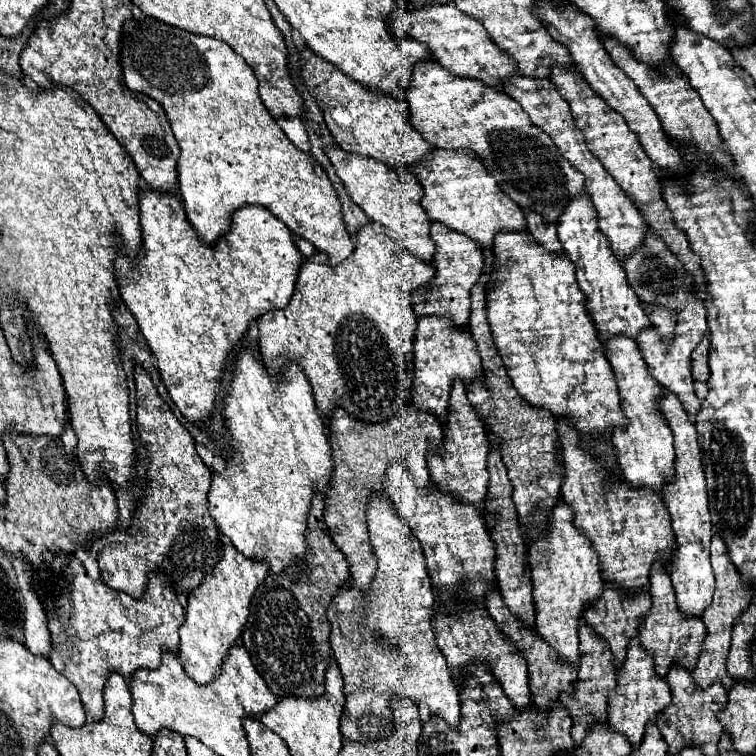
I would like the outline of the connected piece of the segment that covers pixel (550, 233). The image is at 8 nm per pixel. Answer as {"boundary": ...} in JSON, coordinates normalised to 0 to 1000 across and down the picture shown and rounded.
{"boundary":[[[697,282],[697,300],[700,300],[700,308],[705,311],[705,316],[724,332],[731,332],[737,335],[739,340],[745,337],[745,327],[742,327],[742,319],[737,313],[737,298],[726,298],[724,292],[716,292],[716,287],[710,287],[708,282]]]}

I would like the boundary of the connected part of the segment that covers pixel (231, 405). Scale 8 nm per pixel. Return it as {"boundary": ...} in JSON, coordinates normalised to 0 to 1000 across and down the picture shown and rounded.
{"boundary":[[[319,462],[313,467],[311,499],[298,533],[295,549],[300,552],[300,567],[311,599],[300,607],[295,626],[282,626],[276,679],[313,729],[319,729],[324,737],[351,742],[356,747],[356,758],[361,761],[382,758],[382,753],[390,750],[393,737],[409,729],[403,702],[411,663],[417,649],[433,657],[443,615],[435,583],[430,578],[430,562],[422,554],[419,538],[414,536],[414,520],[409,520],[409,504],[403,504],[403,493],[393,493],[393,488],[382,488],[382,493],[377,493],[377,504],[361,504],[348,478],[340,478],[332,470],[332,462]]]}

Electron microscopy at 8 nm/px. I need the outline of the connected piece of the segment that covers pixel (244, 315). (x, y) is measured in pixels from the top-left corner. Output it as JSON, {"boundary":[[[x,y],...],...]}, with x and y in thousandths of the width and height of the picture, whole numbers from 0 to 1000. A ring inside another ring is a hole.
{"boundary":[[[187,250],[187,306],[187,337],[171,343],[157,335],[152,345],[160,393],[168,409],[179,417],[234,541],[247,557],[271,570],[287,536],[287,517],[292,512],[290,496],[295,496],[300,478],[313,467],[329,427],[340,425],[353,411],[374,409],[380,403],[390,382],[401,337],[380,298],[361,287],[351,274],[337,271],[319,274],[308,284],[308,303],[287,321],[287,327],[271,327],[250,298],[239,263],[229,255],[210,255],[202,250]]]}

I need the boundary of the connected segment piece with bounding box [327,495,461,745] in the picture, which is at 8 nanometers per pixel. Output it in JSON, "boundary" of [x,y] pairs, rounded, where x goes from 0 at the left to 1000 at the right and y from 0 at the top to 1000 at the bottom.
{"boundary":[[[507,655],[491,657],[485,692],[501,747],[488,792],[467,774],[446,784],[433,808],[440,832],[438,858],[451,885],[459,922],[451,946],[451,972],[456,980],[480,985],[517,972],[522,964],[517,927],[522,922],[541,922],[549,933],[560,927],[573,948],[604,962],[610,948],[607,911],[594,901],[589,869],[575,851],[570,827],[575,790],[567,761],[562,758],[557,721]]]}

